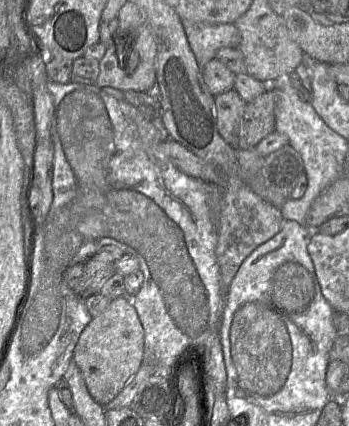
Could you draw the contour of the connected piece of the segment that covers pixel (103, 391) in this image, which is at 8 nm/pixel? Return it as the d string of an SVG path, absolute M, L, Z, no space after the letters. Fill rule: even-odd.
M131 298L111 300L106 309L93 317L81 332L72 361L80 369L94 400L106 406L138 371L144 353L144 330Z

